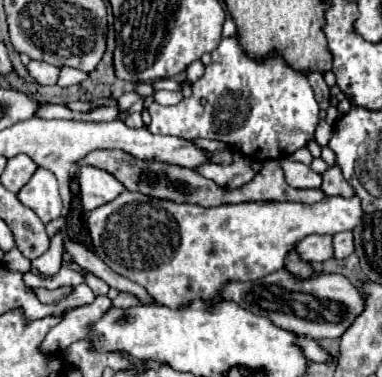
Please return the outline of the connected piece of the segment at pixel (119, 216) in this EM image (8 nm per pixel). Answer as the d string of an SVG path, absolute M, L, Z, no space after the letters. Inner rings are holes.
M124 191L120 193L114 201L94 209L88 217L88 229L90 229L90 237L92 237L92 243L94 243L94 249L98 253L98 257L112 269L116 271L118 275L130 279L130 281L136 281L138 285L142 285L150 297L154 299L154 303L158 305L166 305L170 309L176 309L180 305L186 305L188 301L192 299L208 299L208 301L214 301L220 297L220 289L226 281L234 279L234 281L254 281L254 279L260 279L264 275L270 275L278 269L282 269L286 265L286 257L288 253L296 247L298 241L302 241L302 237L306 235L312 235L312 233L318 233L318 235L336 235L340 231L350 231L354 229L362 219L362 209L360 209L360 199L354 195L350 199L344 199L344 197L324 197L322 201L314 203L314 205L306 205L306 203L278 203L278 201L272 201L272 203L266 203L266 201L252 201L252 203L238 203L238 205L218 205L218 207L200 207L200 205L190 205L190 203L172 203L172 201L162 201L162 199L154 199L154 197L148 197L148 195L142 195L142 193L132 193L132 191Z

